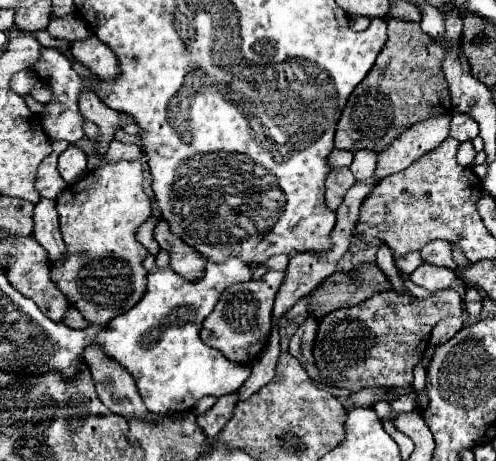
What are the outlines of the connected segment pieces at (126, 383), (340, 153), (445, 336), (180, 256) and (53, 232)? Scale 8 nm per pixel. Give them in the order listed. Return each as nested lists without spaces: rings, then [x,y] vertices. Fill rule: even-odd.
[[[99,346],[85,350],[85,362],[89,364],[101,402],[111,412],[123,418],[151,416],[137,392],[135,380],[123,368],[119,368],[119,364],[109,360]]]
[[[333,150],[331,156],[329,156],[329,162],[331,162],[331,168],[351,166],[351,162],[353,162],[353,152],[347,152],[347,150]]]
[[[455,316],[455,318],[443,318],[435,328],[433,328],[433,334],[431,334],[431,344],[439,346],[439,344],[445,344],[449,342],[461,328],[463,328],[463,322],[465,318],[463,316]]]
[[[159,218],[159,224],[155,228],[155,240],[163,250],[171,254],[171,268],[179,272],[179,276],[185,280],[199,280],[199,276],[203,276],[205,260],[191,246],[173,236],[163,218]]]
[[[41,198],[35,204],[33,222],[35,222],[33,236],[49,252],[49,260],[51,262],[59,260],[65,254],[65,242],[59,232],[59,218],[57,218],[57,210],[55,210],[55,202]]]

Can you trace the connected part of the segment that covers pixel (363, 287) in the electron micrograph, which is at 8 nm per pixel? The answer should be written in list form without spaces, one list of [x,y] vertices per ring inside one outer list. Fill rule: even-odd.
[[[361,264],[355,272],[335,272],[323,280],[311,294],[307,302],[307,312],[321,320],[329,312],[339,308],[353,308],[377,292],[391,290],[389,278],[377,268],[377,264]]]

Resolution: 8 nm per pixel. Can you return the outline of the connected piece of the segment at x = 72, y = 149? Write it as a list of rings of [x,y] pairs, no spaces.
[[[69,146],[59,156],[59,172],[67,184],[79,182],[87,174],[87,156],[77,146]]]

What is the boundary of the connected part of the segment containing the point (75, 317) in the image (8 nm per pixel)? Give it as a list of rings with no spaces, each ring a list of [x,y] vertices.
[[[73,306],[65,312],[63,324],[69,326],[69,328],[87,328],[89,326],[89,322],[85,322],[85,318],[81,316],[81,312],[77,308],[73,308]]]

